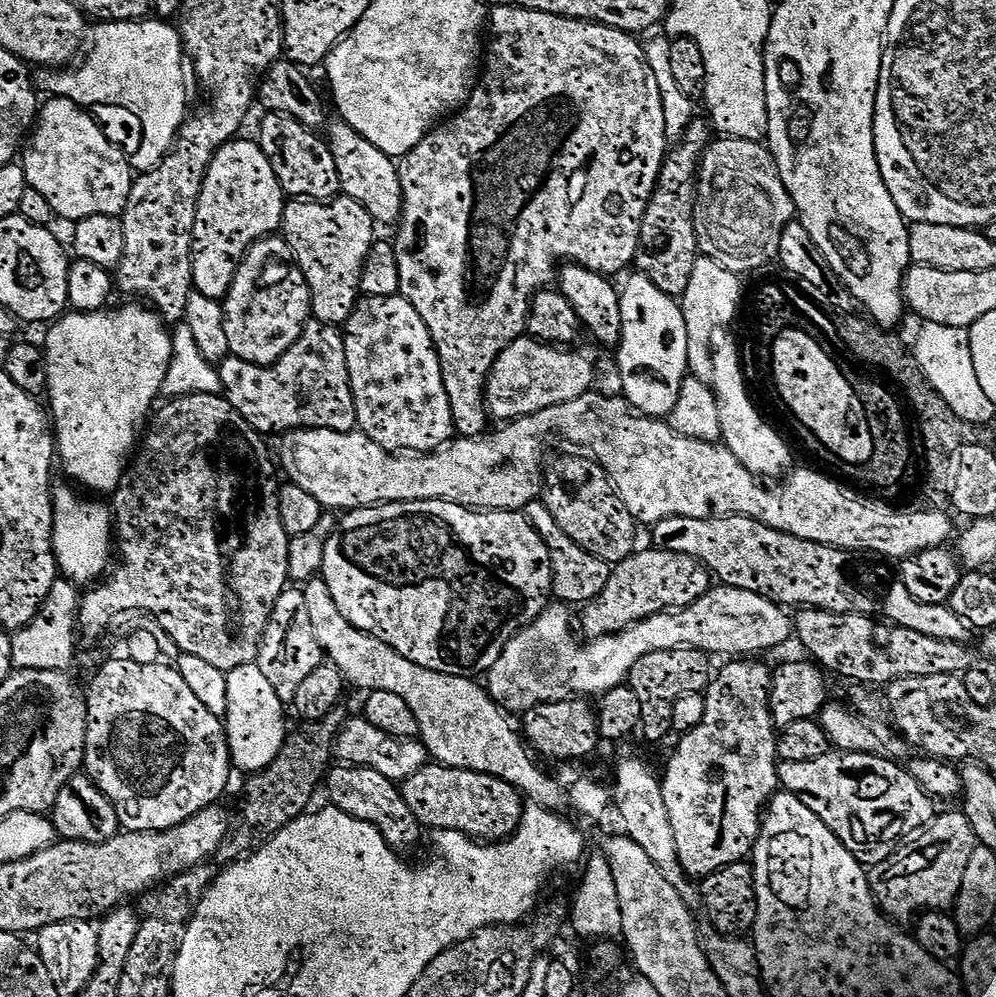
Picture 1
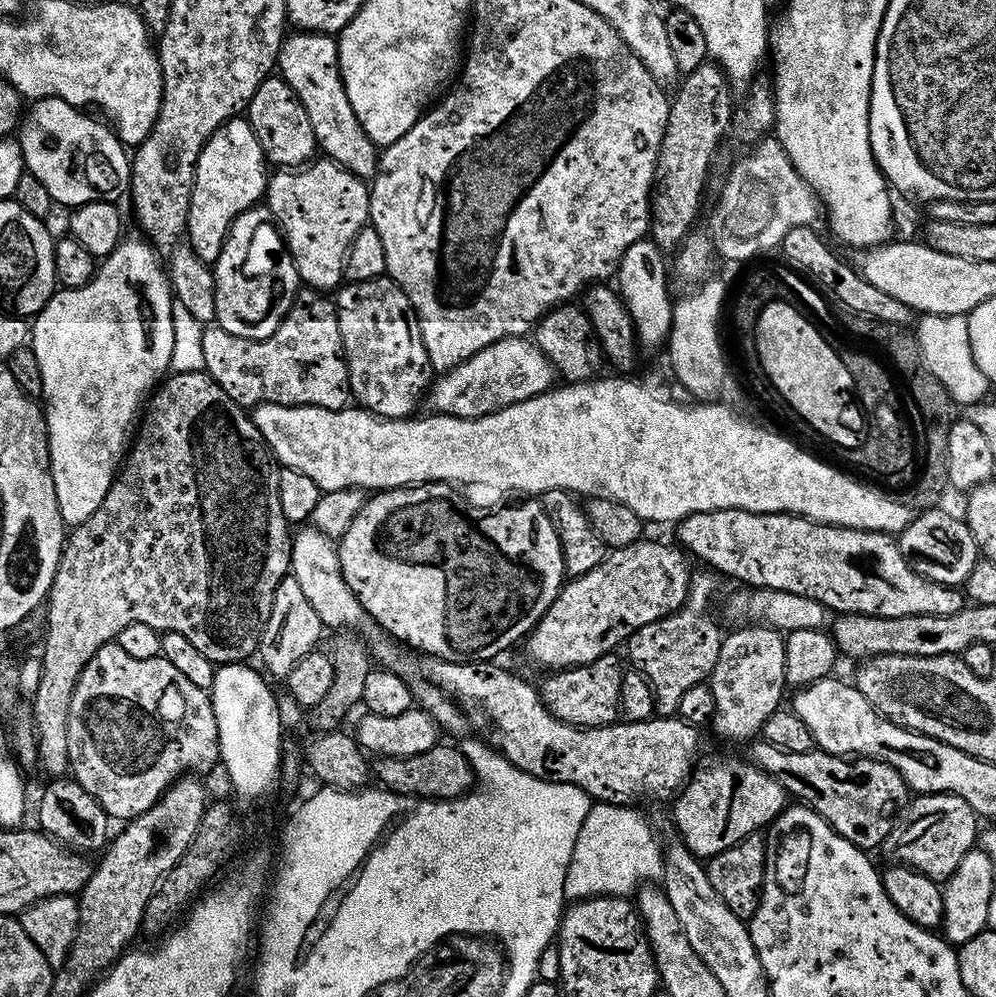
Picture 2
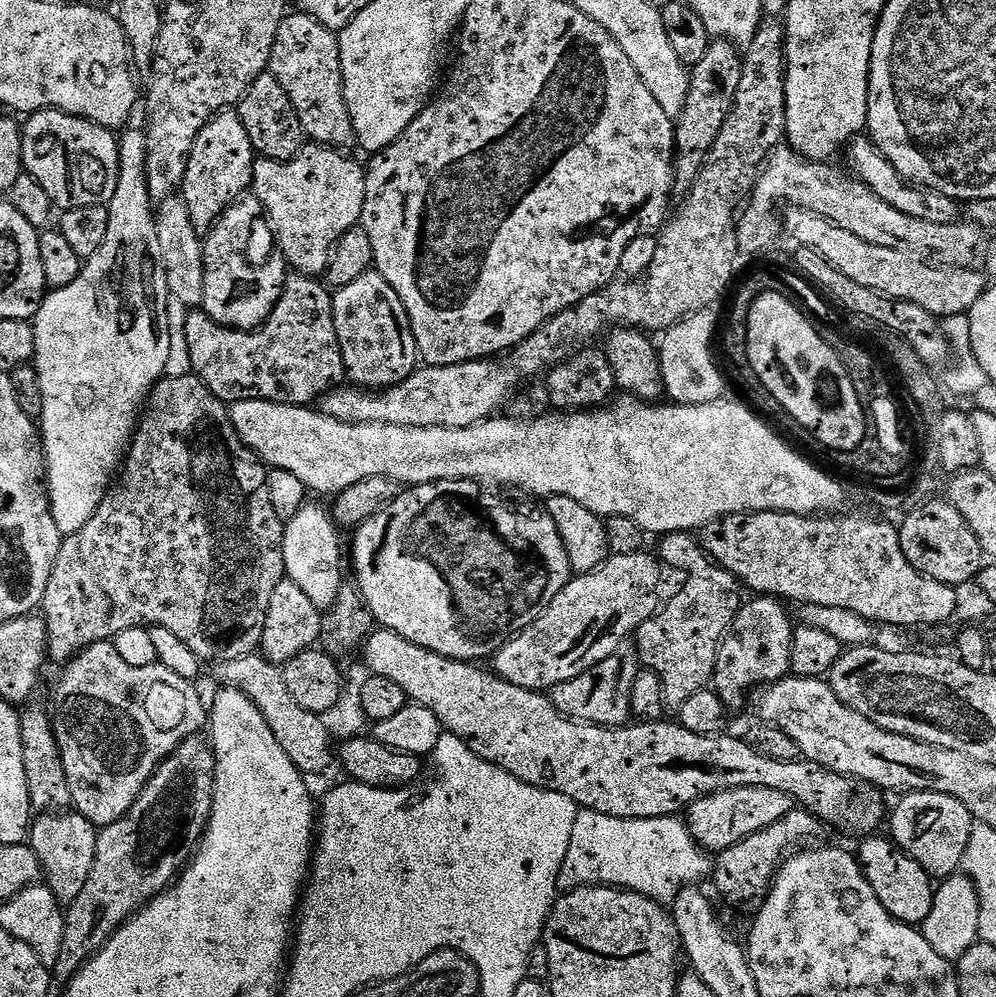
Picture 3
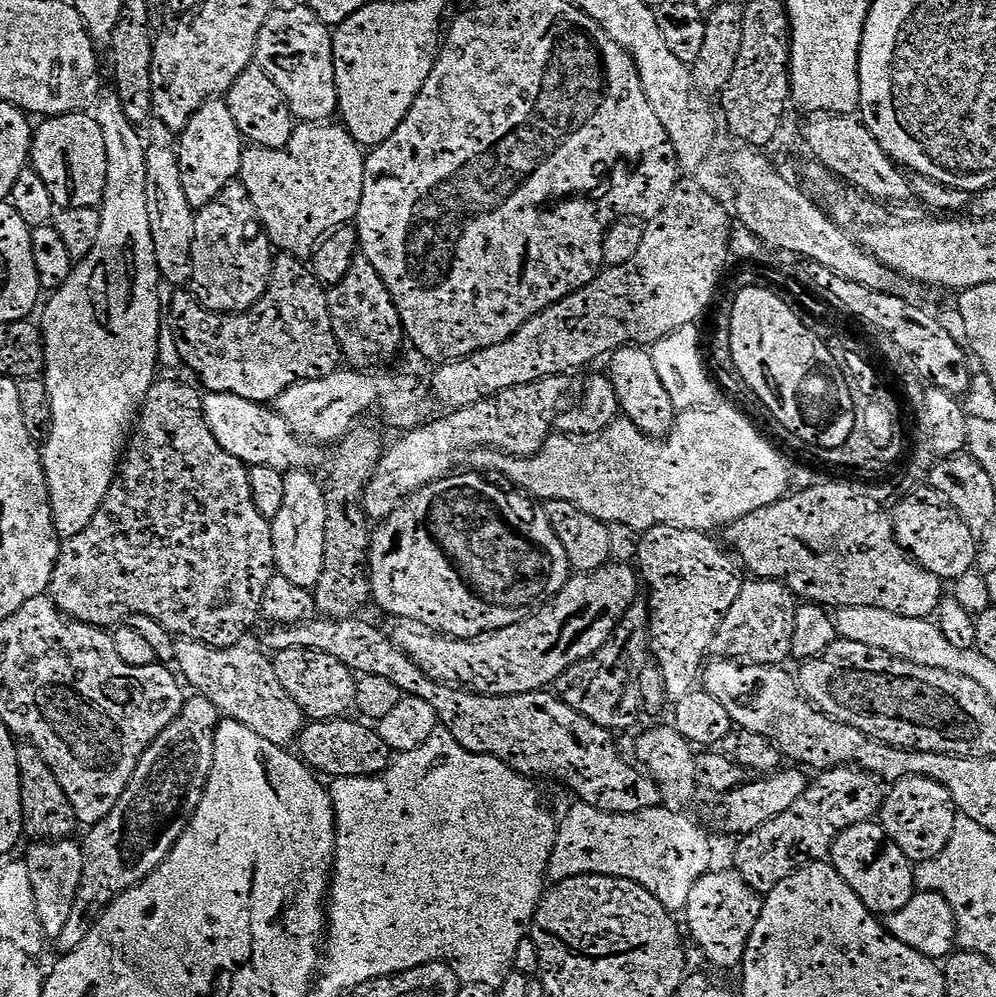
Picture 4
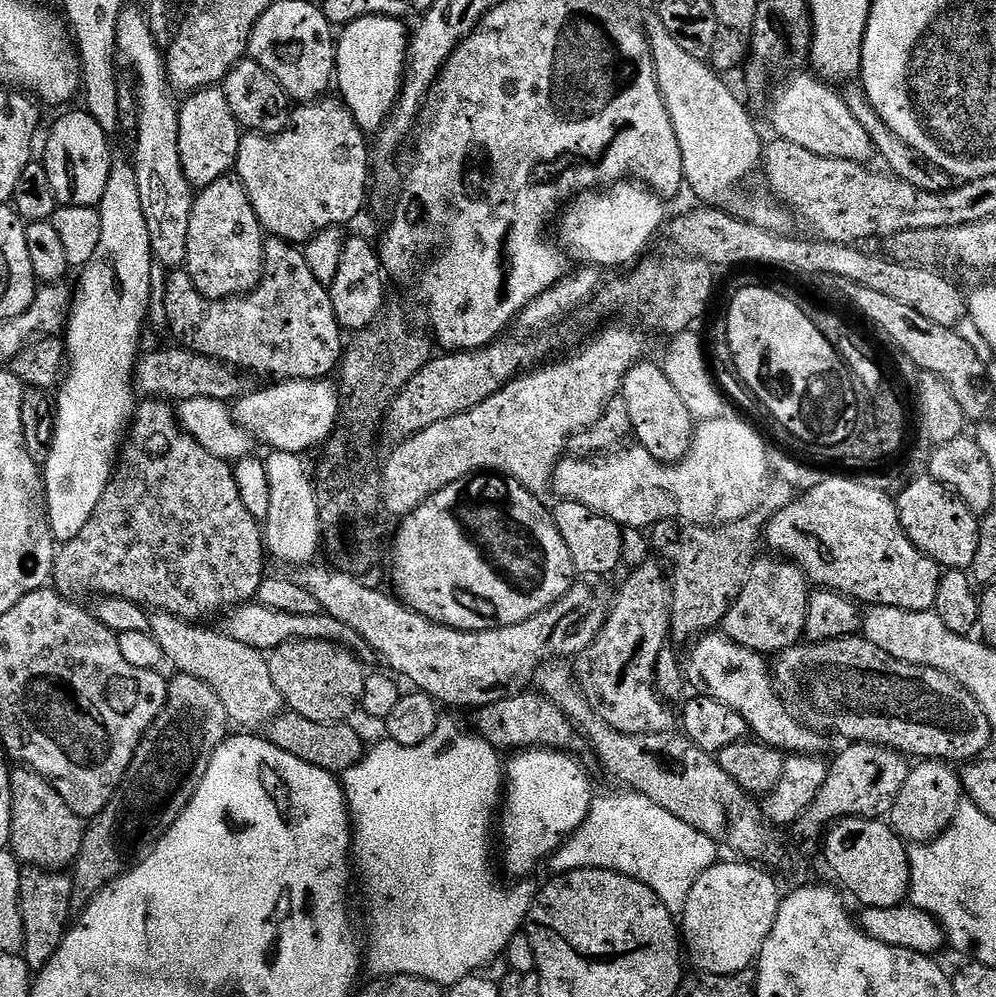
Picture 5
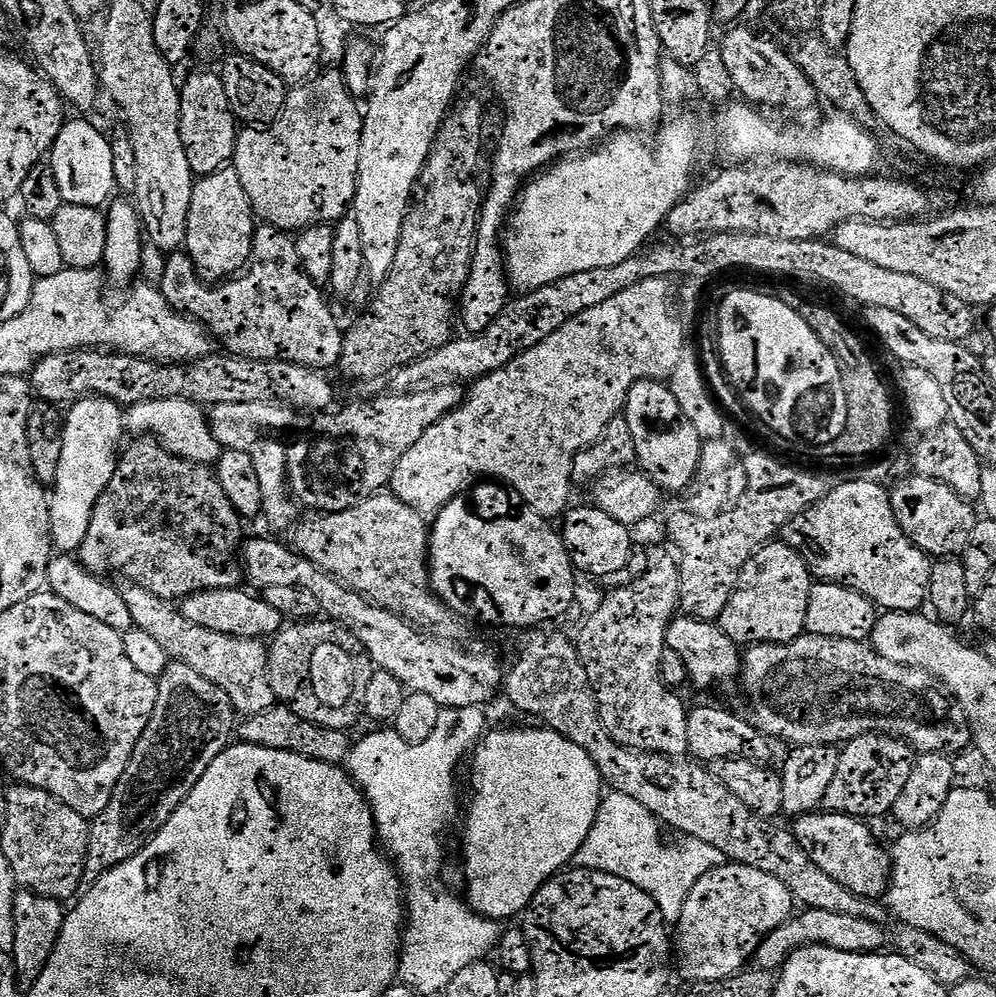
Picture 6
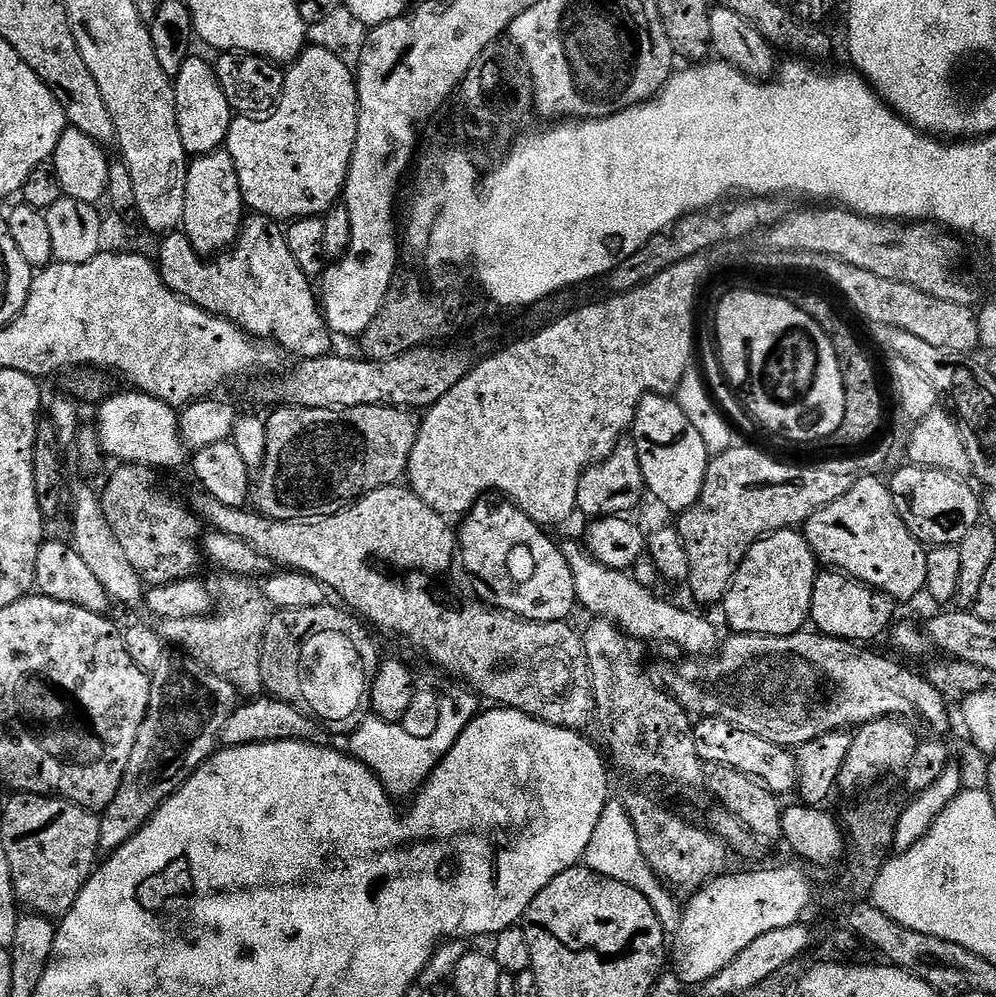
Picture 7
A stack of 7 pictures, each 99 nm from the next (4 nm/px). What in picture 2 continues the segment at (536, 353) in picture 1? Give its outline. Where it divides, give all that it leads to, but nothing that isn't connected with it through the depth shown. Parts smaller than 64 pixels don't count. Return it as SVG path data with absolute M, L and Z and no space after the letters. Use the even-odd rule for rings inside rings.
M516 337L495 343L460 364L454 371L443 373L436 379L428 392L428 399L430 398L433 406L431 409L435 413L458 417L461 420L480 420L551 391L556 382L556 375L555 368L535 343Z

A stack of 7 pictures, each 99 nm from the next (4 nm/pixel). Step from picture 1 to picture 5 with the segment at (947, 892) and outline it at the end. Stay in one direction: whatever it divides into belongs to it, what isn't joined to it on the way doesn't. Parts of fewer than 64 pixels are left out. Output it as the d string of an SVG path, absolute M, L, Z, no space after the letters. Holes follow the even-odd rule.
M924 760L923 762L909 771L906 782L902 786L902 794L898 794L898 802L892 808L890 817L891 827L902 841L912 846L923 846L931 844L941 836L952 825L954 814L958 810L958 806L962 803L962 780L955 772L953 765L948 762L938 760Z

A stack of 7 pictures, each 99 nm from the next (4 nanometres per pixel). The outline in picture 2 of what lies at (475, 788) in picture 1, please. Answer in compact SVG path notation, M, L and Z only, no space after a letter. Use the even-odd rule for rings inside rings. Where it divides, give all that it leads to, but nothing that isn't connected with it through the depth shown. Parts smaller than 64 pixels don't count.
M437 746L426 754L418 754L409 760L382 756L375 763L371 765L371 775L375 779L377 776L384 783L381 785L397 796L422 800L456 800L460 796L468 795L474 788L472 766L457 749L455 752L452 748Z

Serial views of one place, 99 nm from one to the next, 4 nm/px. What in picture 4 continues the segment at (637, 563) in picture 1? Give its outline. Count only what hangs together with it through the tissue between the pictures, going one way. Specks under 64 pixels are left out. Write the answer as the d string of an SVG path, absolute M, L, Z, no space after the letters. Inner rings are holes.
M609 562L603 568L593 572L582 572L573 575L567 586L558 595L552 597L544 607L528 619L514 626L506 626L497 632L489 632L486 636L478 636L474 640L455 640L431 632L430 629L413 620L396 620L390 635L393 642L410 657L416 665L440 684L450 684L480 696L513 696L527 692L539 692L555 685L556 680L570 666L590 658L610 637L626 614L631 604L637 603L636 596L642 589L642 580L637 569L631 563Z

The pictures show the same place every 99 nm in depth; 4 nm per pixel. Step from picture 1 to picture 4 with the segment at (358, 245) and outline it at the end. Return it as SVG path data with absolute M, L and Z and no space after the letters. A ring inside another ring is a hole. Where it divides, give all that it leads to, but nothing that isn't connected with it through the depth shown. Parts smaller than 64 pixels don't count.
M300 122L293 127L290 142L284 148L245 147L238 180L246 186L252 205L260 215L260 223L264 225L264 231L273 245L281 253L308 258L329 232L355 221L362 202L365 159L365 149L339 123Z

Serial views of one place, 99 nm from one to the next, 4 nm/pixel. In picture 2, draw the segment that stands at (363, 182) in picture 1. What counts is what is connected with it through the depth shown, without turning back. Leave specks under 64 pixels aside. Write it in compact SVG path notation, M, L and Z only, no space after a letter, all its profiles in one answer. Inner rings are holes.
M317 32L292 35L280 47L278 72L306 110L317 149L333 164L346 169L353 176L375 177L378 171L378 149L362 130L354 114L354 106L350 106L340 73L340 47L337 41L331 35Z

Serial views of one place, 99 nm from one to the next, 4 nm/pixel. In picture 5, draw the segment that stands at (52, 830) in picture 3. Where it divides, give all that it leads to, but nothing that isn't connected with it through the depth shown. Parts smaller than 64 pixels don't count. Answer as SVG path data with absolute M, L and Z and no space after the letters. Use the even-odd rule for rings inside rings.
M31 869L21 875L20 911L23 914L24 951L22 953L29 971L39 972L47 966L50 958L57 953L58 946L64 940L72 918L71 877L47 878L47 873Z

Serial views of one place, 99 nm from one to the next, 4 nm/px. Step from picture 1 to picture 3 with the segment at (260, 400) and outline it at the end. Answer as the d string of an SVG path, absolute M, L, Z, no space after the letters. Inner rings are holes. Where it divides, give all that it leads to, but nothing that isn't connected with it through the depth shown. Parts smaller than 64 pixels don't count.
M289 275L270 318L251 334L224 328L202 310L189 311L186 341L193 369L198 370L201 382L227 404L269 400L308 406L319 401L346 380L334 330L332 298L333 293L317 277Z

